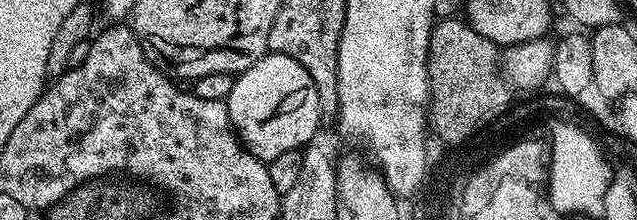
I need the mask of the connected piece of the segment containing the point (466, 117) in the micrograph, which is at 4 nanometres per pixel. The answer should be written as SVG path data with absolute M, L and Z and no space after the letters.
M442 18L430 31L428 46L428 78L430 103L428 124L446 144L462 144L470 140L481 128L489 129L497 113L506 105L506 90L498 80L494 61L499 45L484 34L476 34L462 18Z

